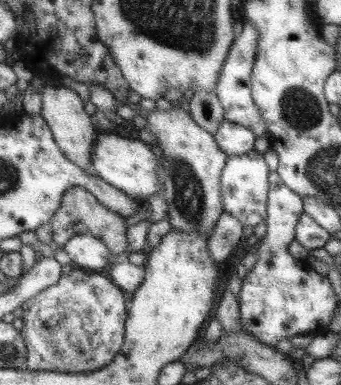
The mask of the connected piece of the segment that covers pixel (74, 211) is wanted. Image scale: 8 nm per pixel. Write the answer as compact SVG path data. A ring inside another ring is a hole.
M73 186L63 192L59 207L49 222L52 229L52 241L58 247L62 248L74 235L91 234L108 247L114 260L118 260L119 255L126 251L127 245L125 237L127 227L124 220L125 217L122 215L103 207L85 188Z

